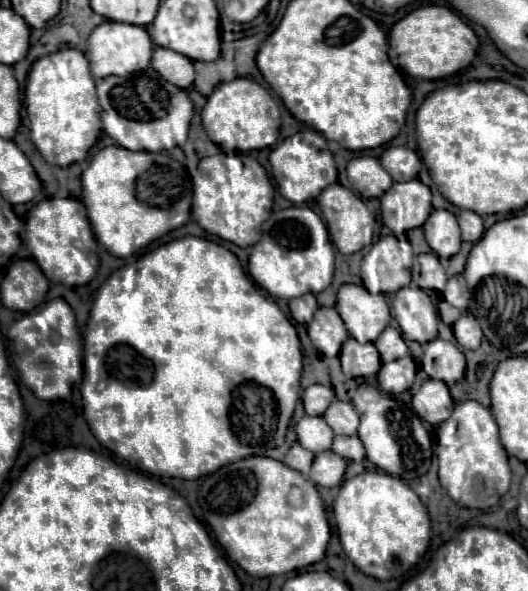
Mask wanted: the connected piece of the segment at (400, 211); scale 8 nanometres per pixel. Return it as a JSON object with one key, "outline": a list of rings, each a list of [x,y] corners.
{"outline":[[[419,179],[393,183],[381,197],[381,217],[393,233],[421,227],[431,209],[431,189]]]}

